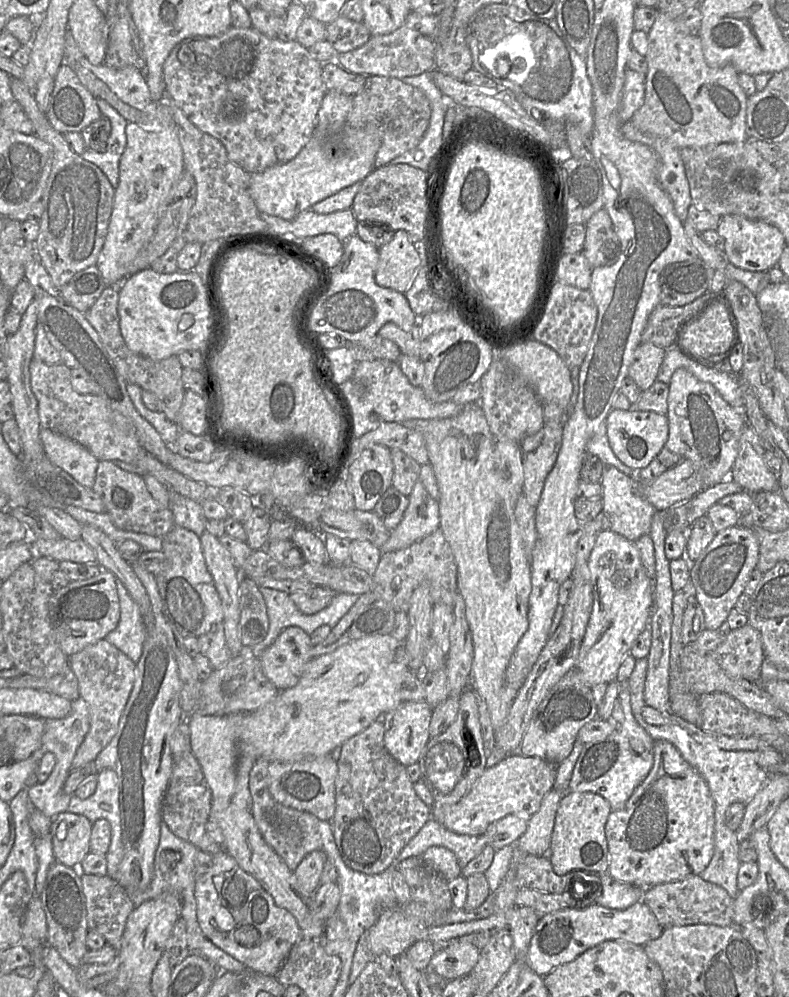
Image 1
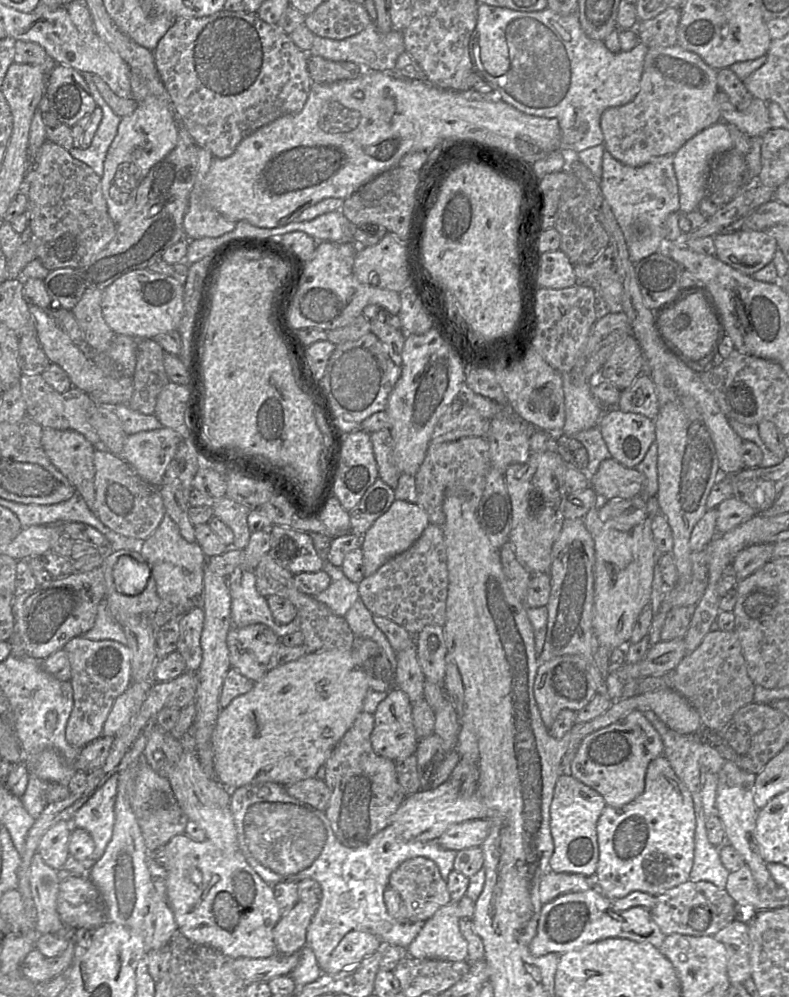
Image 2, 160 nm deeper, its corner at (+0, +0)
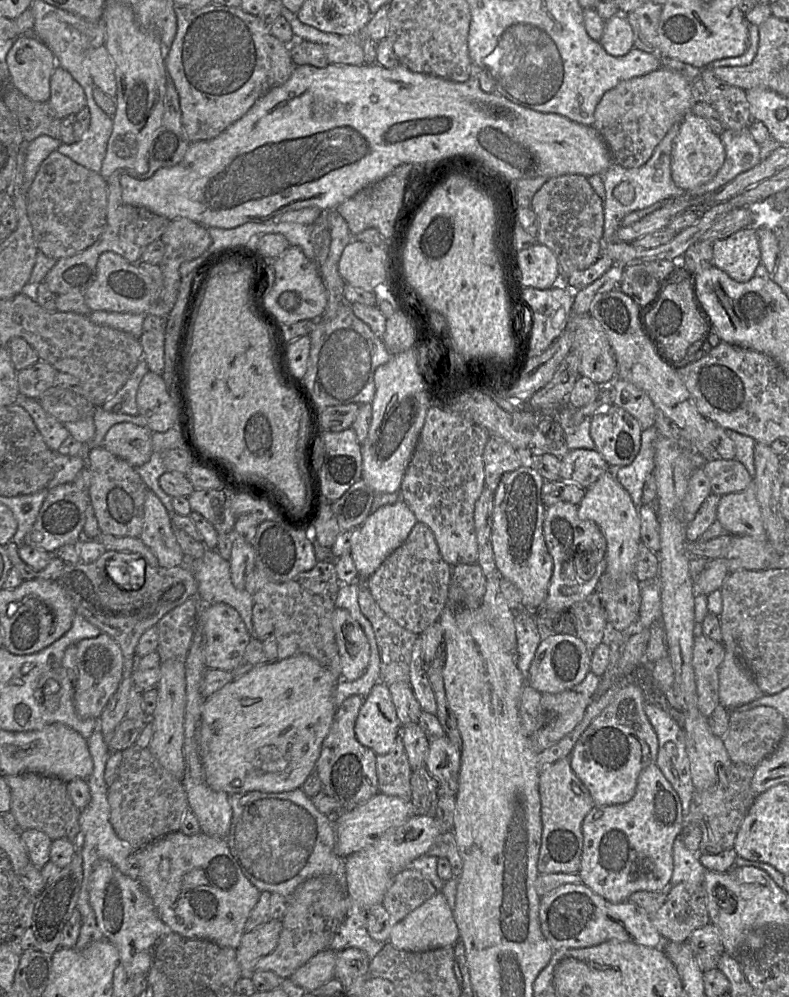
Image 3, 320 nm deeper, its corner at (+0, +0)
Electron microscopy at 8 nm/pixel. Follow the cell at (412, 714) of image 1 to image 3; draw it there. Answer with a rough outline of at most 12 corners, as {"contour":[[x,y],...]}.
{"contour":[[385,683],[363,699],[354,729],[376,755],[391,751],[401,723]]}

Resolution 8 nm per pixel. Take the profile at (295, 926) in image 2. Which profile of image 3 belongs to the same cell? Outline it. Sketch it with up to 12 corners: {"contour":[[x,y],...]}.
{"contour":[[277,919],[245,932],[236,949],[244,975],[276,948]]}

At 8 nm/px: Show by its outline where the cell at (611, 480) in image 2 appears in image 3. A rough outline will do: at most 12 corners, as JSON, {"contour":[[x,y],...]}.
{"contour":[[596,450],[561,457],[559,476],[586,489],[611,470]]}

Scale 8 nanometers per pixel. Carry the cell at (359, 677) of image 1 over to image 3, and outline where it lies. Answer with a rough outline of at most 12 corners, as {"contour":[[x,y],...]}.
{"contour":[[297,655],[206,697],[199,750],[229,796],[301,789],[340,678]]}

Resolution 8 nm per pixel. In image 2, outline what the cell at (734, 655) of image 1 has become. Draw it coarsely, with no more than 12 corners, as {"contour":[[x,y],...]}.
{"contour":[[711,631],[667,688],[721,732],[753,702],[740,642]]}

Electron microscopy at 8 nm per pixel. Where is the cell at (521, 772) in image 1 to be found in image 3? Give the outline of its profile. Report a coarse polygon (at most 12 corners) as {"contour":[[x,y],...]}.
{"contour":[[379,792],[333,816],[346,857],[418,814],[411,800]]}

